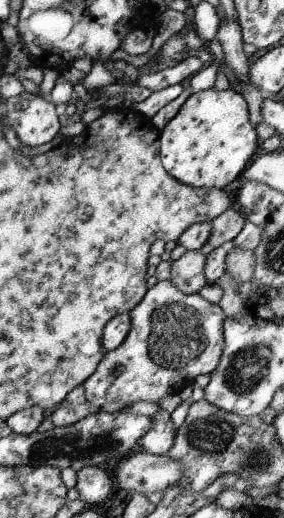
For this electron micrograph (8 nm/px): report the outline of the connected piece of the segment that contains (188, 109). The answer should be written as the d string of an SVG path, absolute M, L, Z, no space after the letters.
M209 88L190 92L176 114L158 131L159 157L164 170L178 182L196 188L226 189L235 185L259 145L254 128L248 121L246 102L232 89Z

